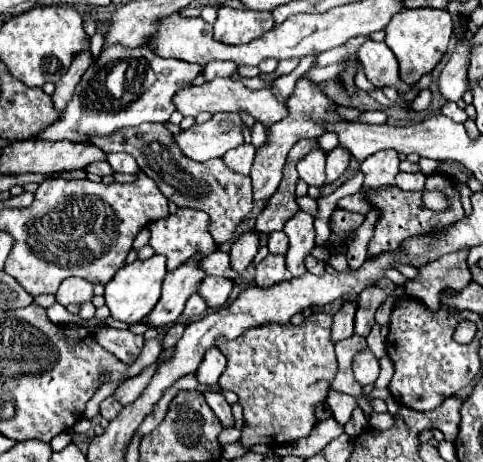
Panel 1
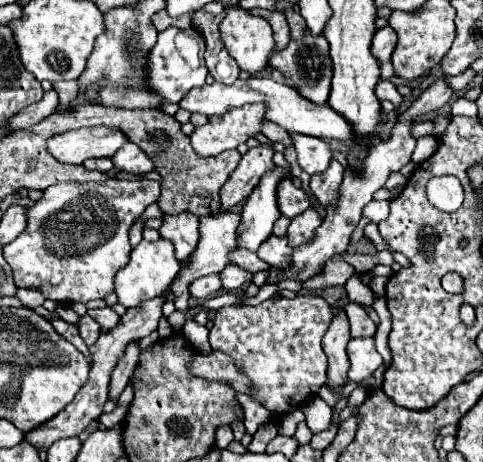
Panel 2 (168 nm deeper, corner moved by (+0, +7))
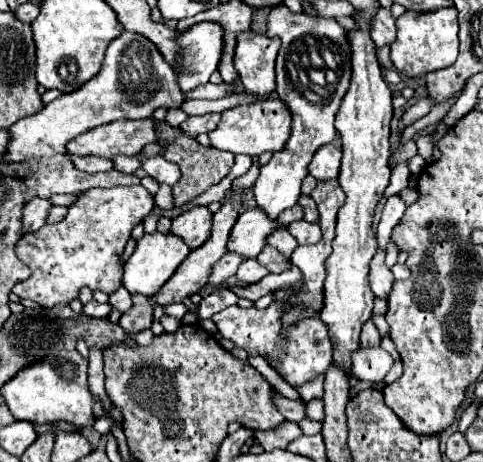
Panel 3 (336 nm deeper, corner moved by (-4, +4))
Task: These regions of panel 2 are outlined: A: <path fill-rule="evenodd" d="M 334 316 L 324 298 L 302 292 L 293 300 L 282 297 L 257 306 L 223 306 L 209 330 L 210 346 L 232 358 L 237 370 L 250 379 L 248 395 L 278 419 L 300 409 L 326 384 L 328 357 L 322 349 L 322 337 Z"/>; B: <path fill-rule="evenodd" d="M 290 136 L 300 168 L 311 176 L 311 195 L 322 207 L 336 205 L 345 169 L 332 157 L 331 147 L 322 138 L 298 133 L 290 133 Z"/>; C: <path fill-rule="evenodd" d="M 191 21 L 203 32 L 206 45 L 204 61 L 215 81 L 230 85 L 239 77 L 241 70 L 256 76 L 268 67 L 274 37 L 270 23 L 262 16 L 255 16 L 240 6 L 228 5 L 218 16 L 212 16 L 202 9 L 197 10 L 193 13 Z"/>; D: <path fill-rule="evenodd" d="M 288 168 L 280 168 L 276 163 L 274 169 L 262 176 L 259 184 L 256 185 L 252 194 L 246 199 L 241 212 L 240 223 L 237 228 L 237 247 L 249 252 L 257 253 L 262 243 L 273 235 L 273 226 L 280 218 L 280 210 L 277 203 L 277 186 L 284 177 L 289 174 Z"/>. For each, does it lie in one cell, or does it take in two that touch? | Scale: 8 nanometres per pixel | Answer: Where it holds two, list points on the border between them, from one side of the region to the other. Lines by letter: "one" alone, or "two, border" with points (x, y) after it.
A: one
B: two, border (332, 157), (325, 169), (311, 176)
C: two, border (223, 13), (218, 25), (219, 37), (229, 55), (241, 69)
D: one

